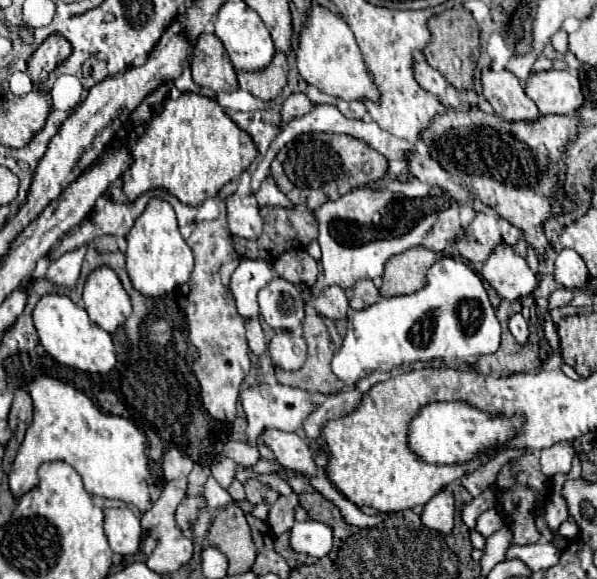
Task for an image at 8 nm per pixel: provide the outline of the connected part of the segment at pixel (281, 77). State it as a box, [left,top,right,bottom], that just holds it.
[238,50,288,102]

